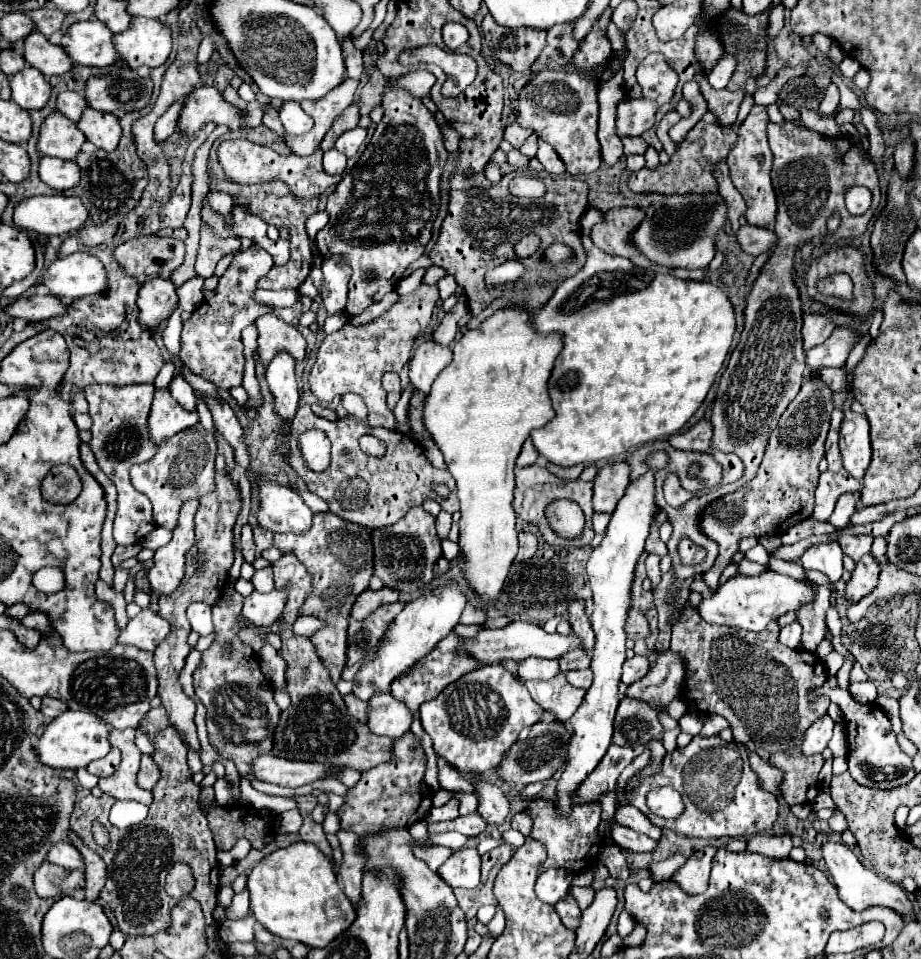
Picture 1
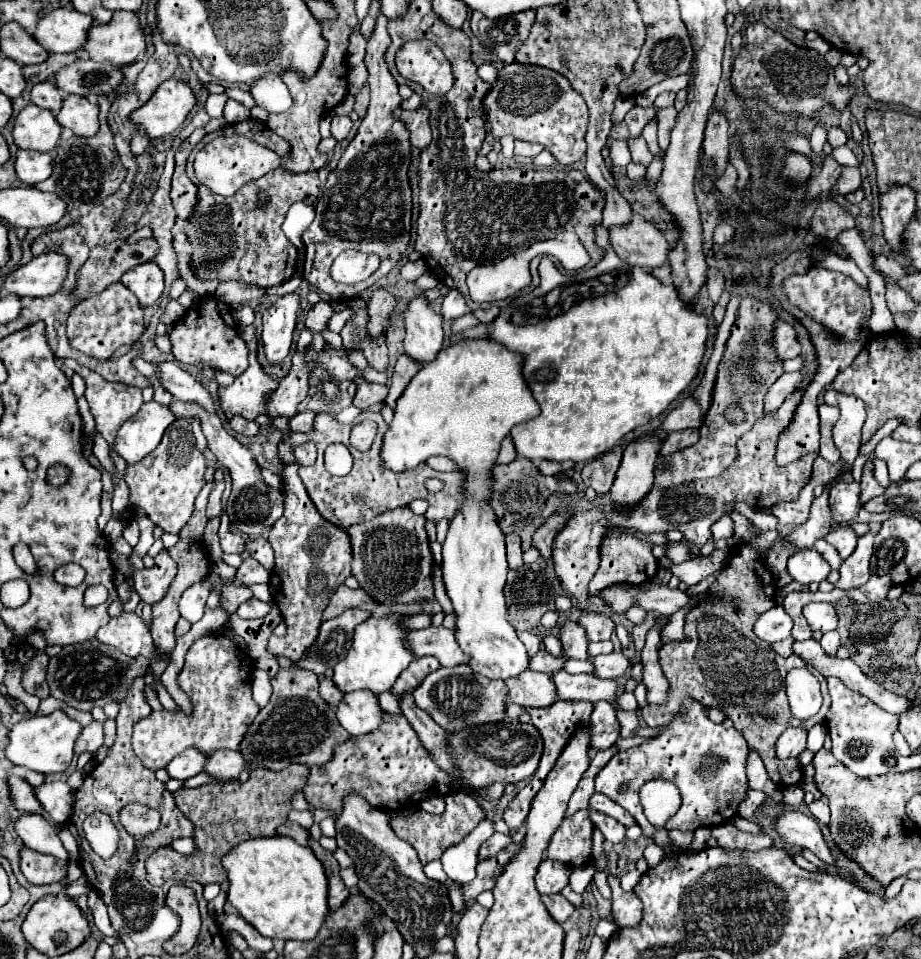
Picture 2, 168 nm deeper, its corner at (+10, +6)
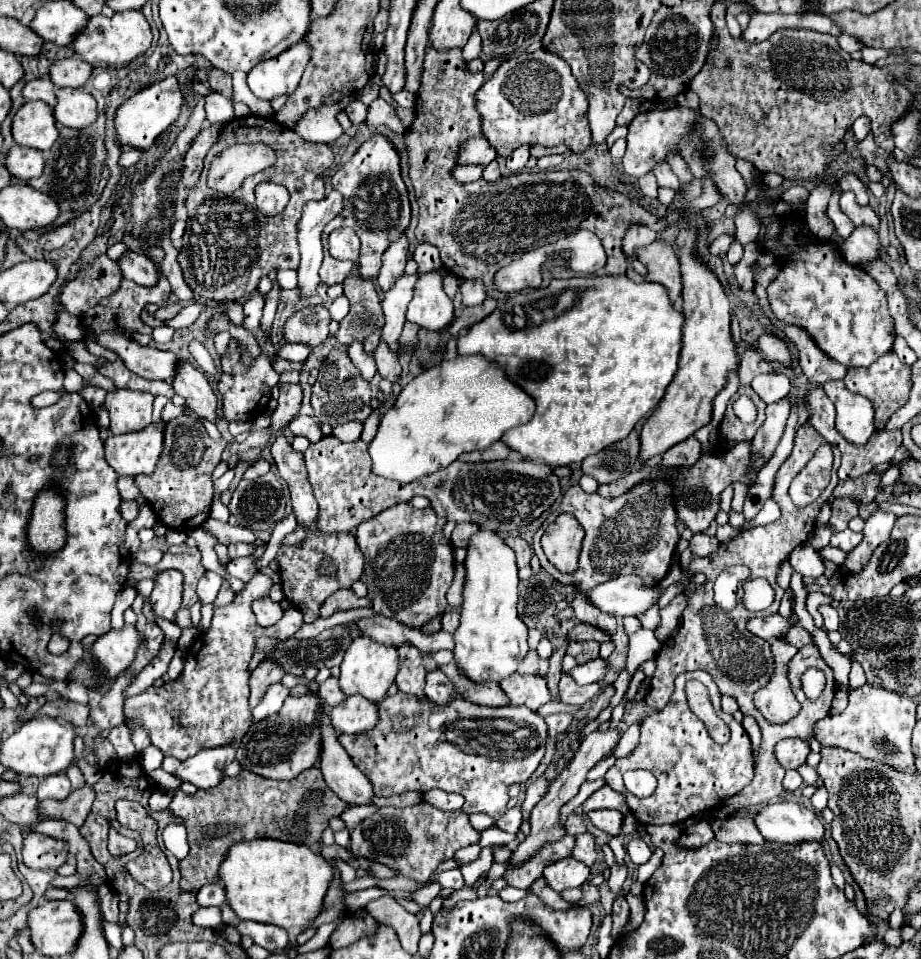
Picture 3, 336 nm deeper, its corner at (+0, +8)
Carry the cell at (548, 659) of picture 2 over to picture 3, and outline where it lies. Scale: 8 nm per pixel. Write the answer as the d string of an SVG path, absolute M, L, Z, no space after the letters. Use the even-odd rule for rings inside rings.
M528 649L526 657L522 659L522 663L518 667L518 673L520 675L542 675L544 677L546 671L548 671L548 661L538 657L538 653L534 649Z

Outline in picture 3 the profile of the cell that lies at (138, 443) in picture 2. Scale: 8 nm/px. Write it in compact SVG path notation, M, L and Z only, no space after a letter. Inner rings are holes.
M164 423L148 425L138 433L110 435L104 441L106 461L114 467L120 477L150 475L156 469L162 451L162 429Z

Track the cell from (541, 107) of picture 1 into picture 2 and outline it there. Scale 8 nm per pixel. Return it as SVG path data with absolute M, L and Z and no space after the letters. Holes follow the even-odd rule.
M520 63L502 67L498 71L496 85L486 95L486 111L488 111L486 121L492 127L492 133L496 137L512 135L522 141L540 143L540 145L544 145L546 151L550 151L554 155L554 159L560 165L574 165L586 153L584 135L586 135L586 125L588 125L588 107L586 107L582 95L572 89L570 81L566 81L566 77L562 77L560 73L556 73L552 69L544 69L544 67L536 67L536 65L520 65Z

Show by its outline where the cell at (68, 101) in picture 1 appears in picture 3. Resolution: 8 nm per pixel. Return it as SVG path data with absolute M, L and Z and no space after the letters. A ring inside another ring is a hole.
M42 77L42 79L34 79L34 81L28 81L22 89L22 97L28 99L28 101L46 101L50 107L54 107L54 85L50 85L50 79L48 77Z

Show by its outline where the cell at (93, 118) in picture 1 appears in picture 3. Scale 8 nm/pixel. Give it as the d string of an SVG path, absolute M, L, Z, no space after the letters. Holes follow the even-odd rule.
M58 89L54 119L64 127L82 129L96 119L96 101L84 89Z

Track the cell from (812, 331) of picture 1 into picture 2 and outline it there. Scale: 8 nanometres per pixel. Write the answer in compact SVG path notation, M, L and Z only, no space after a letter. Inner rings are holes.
M778 321L776 323L776 353L780 353L780 359L790 359L800 355L800 341L796 337L796 329L790 323Z

